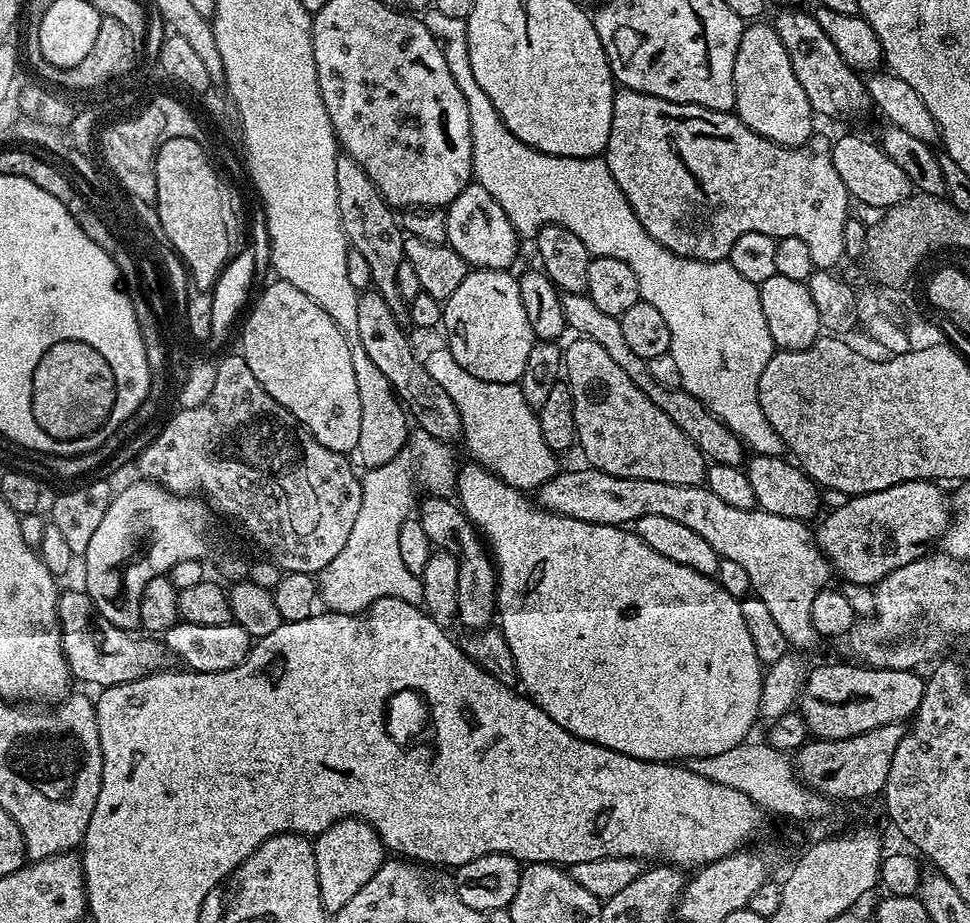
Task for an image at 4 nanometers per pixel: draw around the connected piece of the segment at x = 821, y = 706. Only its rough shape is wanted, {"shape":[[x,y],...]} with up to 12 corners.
{"shape":[[851,663],[807,673],[813,737],[850,738],[915,717],[919,671]]}

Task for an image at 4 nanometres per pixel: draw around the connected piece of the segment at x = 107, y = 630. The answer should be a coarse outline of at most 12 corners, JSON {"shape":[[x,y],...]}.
{"shape":[[84,590],[59,593],[62,650],[77,681],[101,689],[169,667],[96,612]]}

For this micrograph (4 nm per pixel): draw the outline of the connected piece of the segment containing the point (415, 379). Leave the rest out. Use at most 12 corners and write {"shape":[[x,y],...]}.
{"shape":[[375,290],[358,334],[421,432],[452,442],[460,412]]}

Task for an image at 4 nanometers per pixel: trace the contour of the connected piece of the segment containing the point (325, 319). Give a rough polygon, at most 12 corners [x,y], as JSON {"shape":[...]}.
{"shape":[[276,278],[242,355],[326,450],[355,453],[362,402],[342,330]]}

